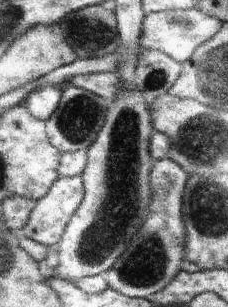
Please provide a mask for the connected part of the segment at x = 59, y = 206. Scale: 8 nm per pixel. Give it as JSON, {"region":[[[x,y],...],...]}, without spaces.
{"region":[[[81,175],[59,178],[50,191],[47,199],[35,203],[31,219],[20,233],[44,246],[55,247],[62,241],[69,217],[81,203]]]}

